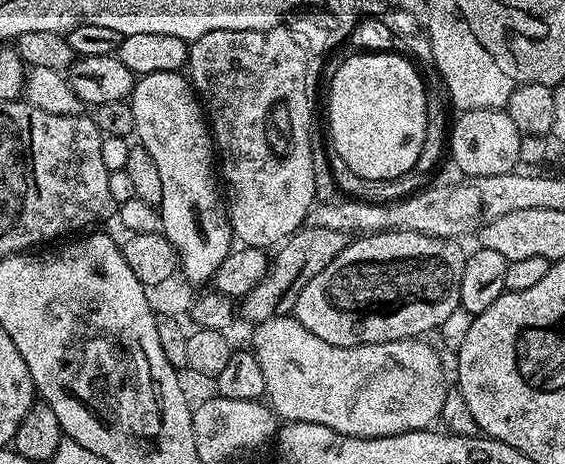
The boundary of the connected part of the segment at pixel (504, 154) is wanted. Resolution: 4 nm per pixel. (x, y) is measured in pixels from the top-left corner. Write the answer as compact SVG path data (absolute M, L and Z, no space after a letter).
M492 107L491 109L475 109L474 111L462 111L460 114L456 116L458 119L454 121L452 120L451 126L447 131L447 155L453 158L453 163L455 166L461 170L460 174L462 176L468 177L471 175L478 175L479 177L491 177L495 173L507 173L508 171L514 170L520 164L520 155L519 155L519 143L522 137L521 130L515 125L515 121L511 121L511 117L509 116L508 110L498 109L496 107Z

